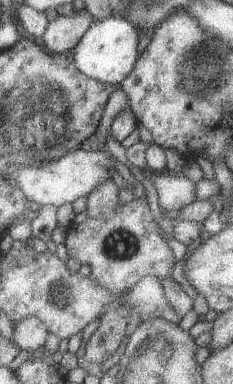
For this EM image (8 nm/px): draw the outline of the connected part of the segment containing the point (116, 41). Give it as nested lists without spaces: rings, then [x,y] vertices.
[[[113,16],[97,21],[75,50],[79,68],[91,78],[121,85],[138,68],[139,56],[142,56],[141,32],[133,21],[125,17]]]

